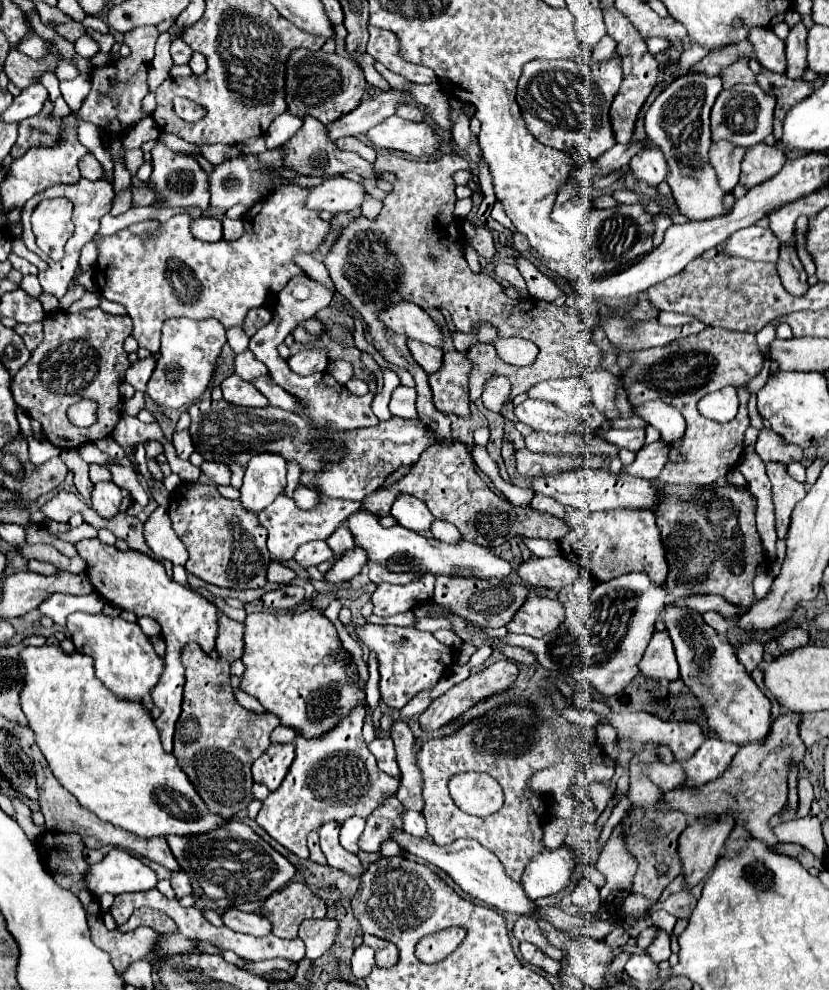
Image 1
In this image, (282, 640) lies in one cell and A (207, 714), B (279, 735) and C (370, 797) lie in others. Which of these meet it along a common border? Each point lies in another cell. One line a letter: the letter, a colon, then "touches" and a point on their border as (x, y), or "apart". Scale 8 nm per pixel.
A: touches (243, 639)
B: touches (289, 728)
C: touches (331, 729)

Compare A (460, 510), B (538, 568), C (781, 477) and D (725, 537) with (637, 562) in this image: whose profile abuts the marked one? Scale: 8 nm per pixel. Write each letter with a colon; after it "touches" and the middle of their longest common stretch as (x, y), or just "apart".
A: touches (553, 516)
B: touches (580, 565)
C: apart
D: touches (664, 547)

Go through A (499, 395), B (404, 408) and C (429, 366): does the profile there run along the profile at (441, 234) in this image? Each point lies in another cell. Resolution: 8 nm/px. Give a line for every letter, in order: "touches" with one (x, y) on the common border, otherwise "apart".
A: touches (509, 382)
B: touches (415, 402)
C: touches (415, 359)

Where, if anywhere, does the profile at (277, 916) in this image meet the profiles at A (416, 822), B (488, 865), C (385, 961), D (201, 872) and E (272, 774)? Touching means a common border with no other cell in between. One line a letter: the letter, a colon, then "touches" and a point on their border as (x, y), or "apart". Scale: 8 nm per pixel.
A: apart
B: apart
C: apart
D: touches (275, 891)
E: apart

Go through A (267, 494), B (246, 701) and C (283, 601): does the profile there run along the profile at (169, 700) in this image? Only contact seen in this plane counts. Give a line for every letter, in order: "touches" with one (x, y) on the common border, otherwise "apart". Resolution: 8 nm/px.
A: apart
B: apart
C: apart

